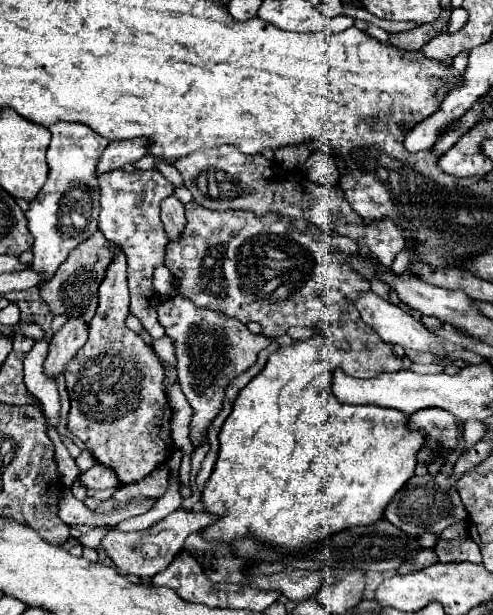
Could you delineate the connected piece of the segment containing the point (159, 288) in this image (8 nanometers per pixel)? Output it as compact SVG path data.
M165 265L155 267L155 271L153 271L153 289L155 289L155 293L159 297L169 297L173 287L175 287L175 281L173 281L173 275L169 273L169 269Z

